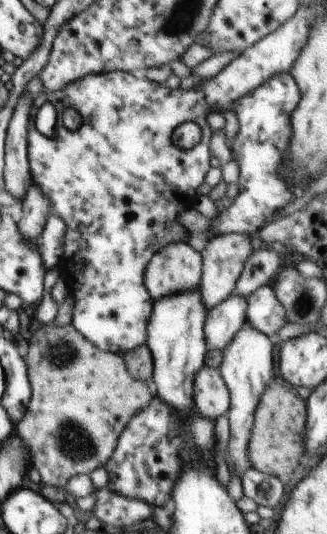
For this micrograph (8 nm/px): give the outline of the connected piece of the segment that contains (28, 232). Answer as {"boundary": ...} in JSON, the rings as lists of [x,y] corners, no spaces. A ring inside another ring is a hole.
{"boundary":[[[30,182],[28,192],[24,194],[22,202],[22,218],[18,222],[20,234],[30,240],[40,244],[42,230],[46,224],[48,214],[52,214],[52,204],[50,200],[40,192],[40,188]]]}

